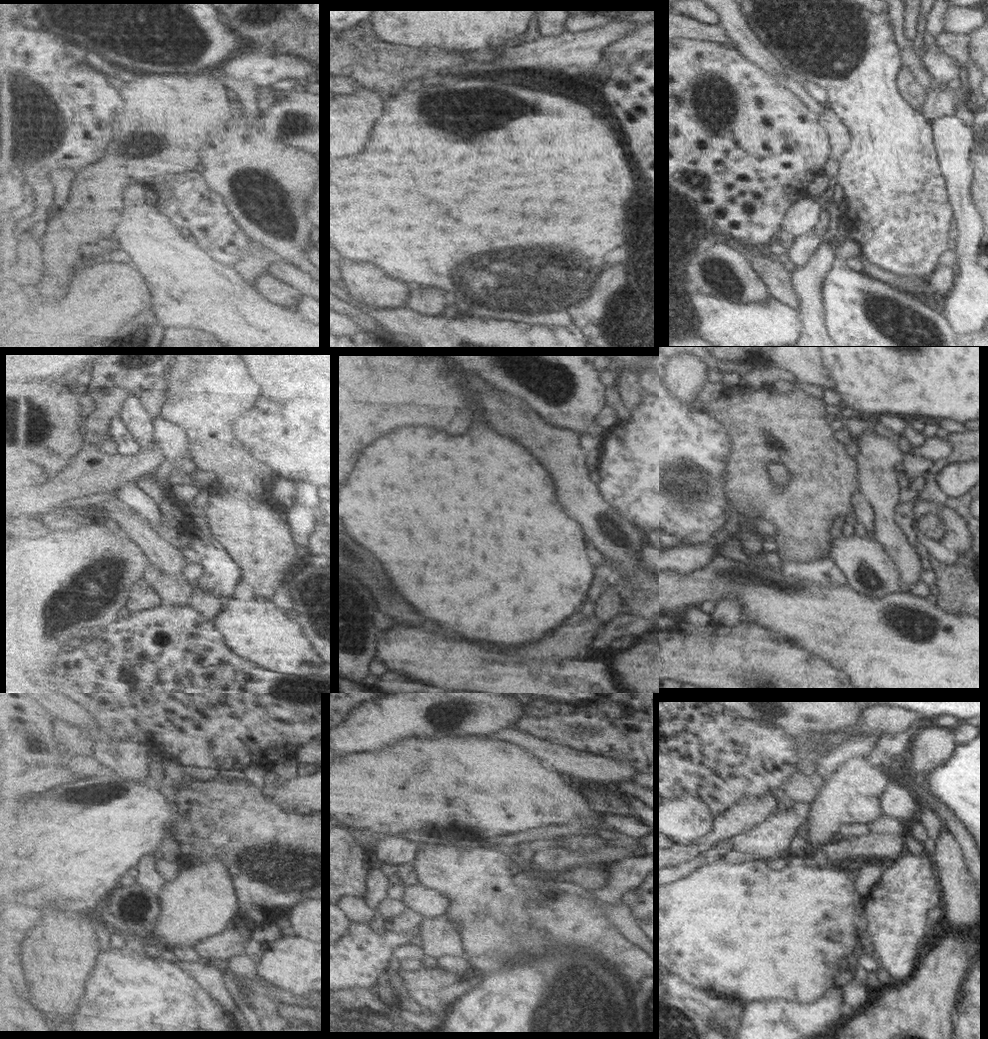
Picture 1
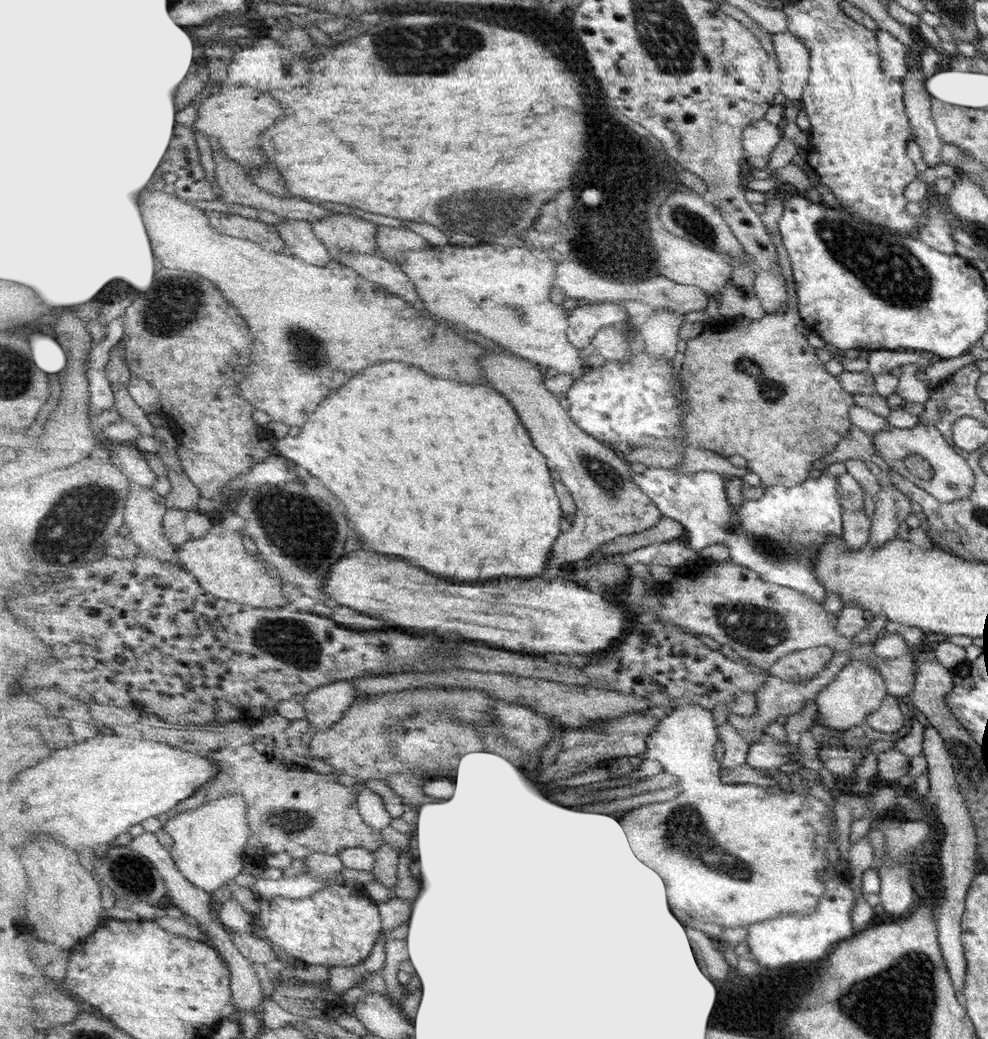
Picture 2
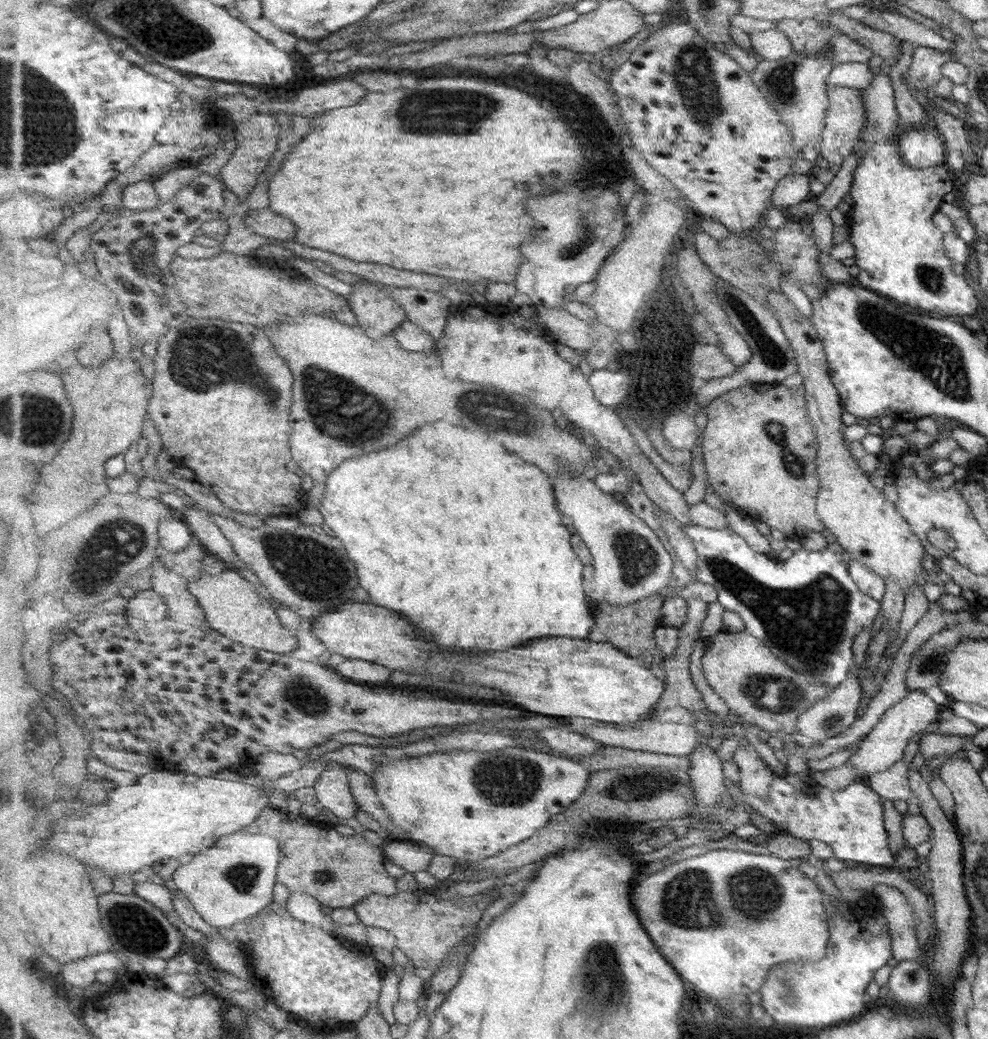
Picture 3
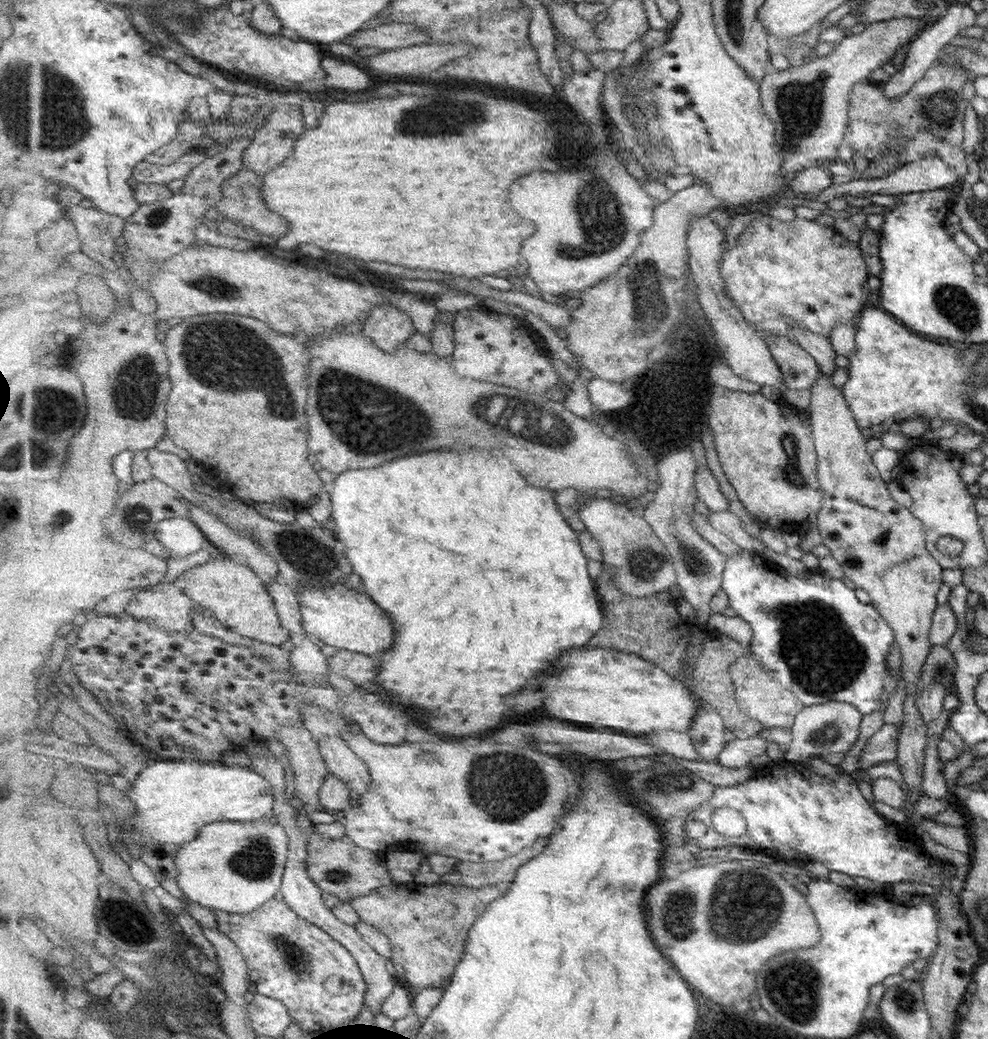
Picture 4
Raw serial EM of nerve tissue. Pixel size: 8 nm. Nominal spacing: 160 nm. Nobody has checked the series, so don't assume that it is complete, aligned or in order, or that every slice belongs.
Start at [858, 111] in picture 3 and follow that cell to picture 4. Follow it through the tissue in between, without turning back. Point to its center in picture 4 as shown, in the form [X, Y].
[935, 104]

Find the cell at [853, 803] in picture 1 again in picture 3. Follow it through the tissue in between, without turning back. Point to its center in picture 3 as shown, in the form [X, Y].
[881, 748]

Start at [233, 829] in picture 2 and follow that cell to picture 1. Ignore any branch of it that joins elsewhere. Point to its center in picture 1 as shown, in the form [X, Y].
[202, 902]

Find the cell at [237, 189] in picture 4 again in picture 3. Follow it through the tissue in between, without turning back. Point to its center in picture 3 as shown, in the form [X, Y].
[263, 222]

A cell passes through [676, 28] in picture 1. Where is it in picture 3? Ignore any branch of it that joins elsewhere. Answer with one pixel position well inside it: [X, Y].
[615, 21]

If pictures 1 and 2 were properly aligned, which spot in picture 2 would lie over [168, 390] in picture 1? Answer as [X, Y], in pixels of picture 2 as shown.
[136, 332]

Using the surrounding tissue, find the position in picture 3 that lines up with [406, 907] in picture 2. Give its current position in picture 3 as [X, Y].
[415, 964]

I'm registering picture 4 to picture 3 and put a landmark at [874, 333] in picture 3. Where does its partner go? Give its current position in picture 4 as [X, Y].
[886, 345]

